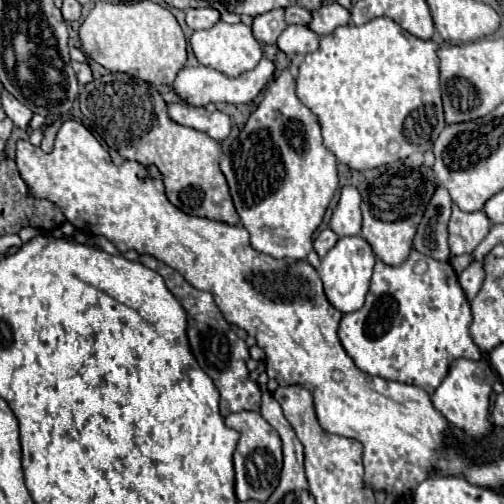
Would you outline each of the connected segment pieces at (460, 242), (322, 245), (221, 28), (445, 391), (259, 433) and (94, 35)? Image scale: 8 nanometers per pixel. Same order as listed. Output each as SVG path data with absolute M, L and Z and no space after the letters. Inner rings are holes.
M454 205L448 231L450 231L450 253L452 255L472 253L476 245L488 235L490 219L486 217L484 211L464 213Z
M324 229L324 231L316 237L316 241L314 241L314 251L316 251L318 257L322 259L322 257L336 245L336 241L338 241L338 235L336 235L332 229Z
M218 21L214 27L204 29L204 31L196 31L190 39L190 45L194 49L196 59L210 69L216 69L228 77L240 77L242 73L254 69L258 65L258 61L262 59L262 45L256 41L252 27L238 23L238 25L230 25L224 21Z
M456 359L450 363L448 375L434 391L432 403L450 421L450 425L464 429L472 437L484 437L492 431L492 423L488 421L488 405L490 405L490 393L494 381L496 381L496 373L486 359L478 359L478 361Z
M238 411L226 417L226 425L240 433L240 441L234 453L234 469L238 475L236 495L240 501L266 501L280 481L282 471L282 441L276 429L256 411Z
M152 1L142 3L96 3L80 25L80 41L86 57L108 71L128 73L152 85L168 85L186 65L186 37L174 15Z

